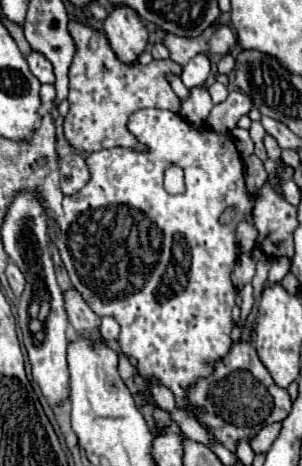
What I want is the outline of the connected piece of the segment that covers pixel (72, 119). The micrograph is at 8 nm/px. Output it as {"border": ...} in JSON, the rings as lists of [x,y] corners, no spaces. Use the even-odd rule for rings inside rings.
{"border":[[[75,21],[69,23],[69,33],[75,41],[77,53],[69,69],[71,107],[63,123],[67,141],[77,151],[85,151],[85,153],[93,153],[109,147],[133,147],[145,151],[145,147],[139,145],[135,137],[127,131],[125,123],[133,111],[139,111],[143,107],[169,109],[173,113],[179,113],[181,101],[169,87],[165,73],[179,75],[181,65],[177,65],[171,59],[161,59],[161,61],[153,59],[149,65],[143,65],[143,69],[137,69],[137,65],[129,67],[127,63],[115,57],[103,33]]]}

